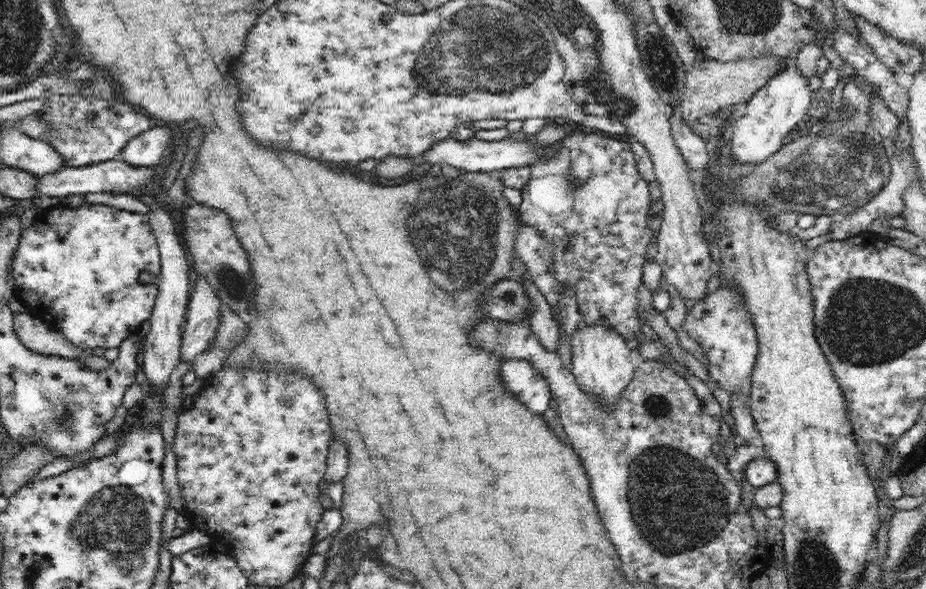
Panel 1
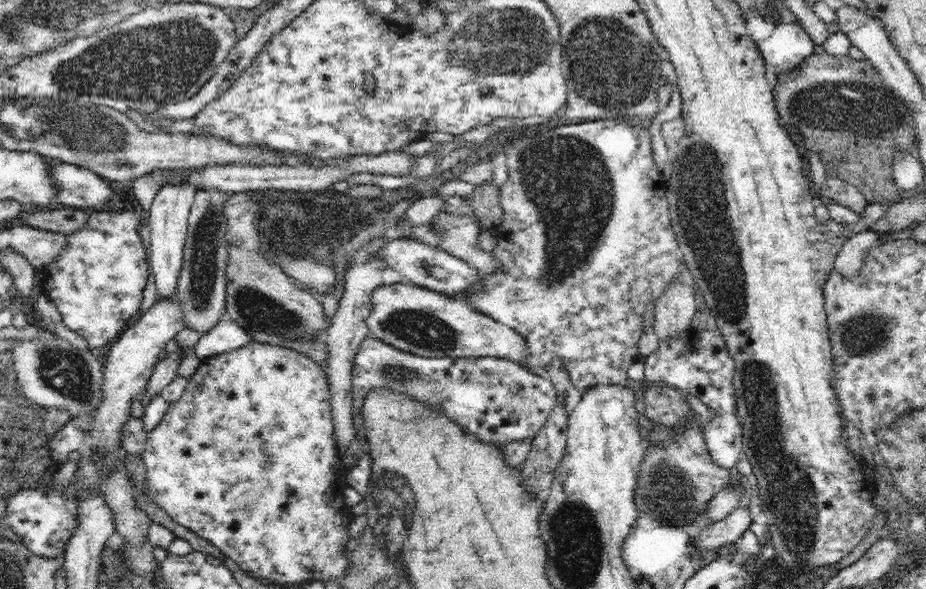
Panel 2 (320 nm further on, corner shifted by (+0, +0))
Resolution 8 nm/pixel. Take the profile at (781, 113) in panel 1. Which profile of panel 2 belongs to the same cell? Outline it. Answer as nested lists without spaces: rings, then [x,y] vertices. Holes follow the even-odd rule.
[[[800,21],[775,24],[770,37],[758,43],[758,49],[768,64],[776,68],[776,72],[792,72],[796,64],[802,65],[813,53],[814,43],[810,35],[802,28]]]

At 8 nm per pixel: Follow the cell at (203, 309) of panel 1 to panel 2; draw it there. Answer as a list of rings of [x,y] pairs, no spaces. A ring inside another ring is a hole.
[[[214,187],[198,188],[190,209],[183,250],[184,260],[176,290],[180,298],[184,327],[200,333],[200,336],[208,332],[224,314],[227,290],[224,270],[230,247],[226,243],[224,202],[230,195]]]

